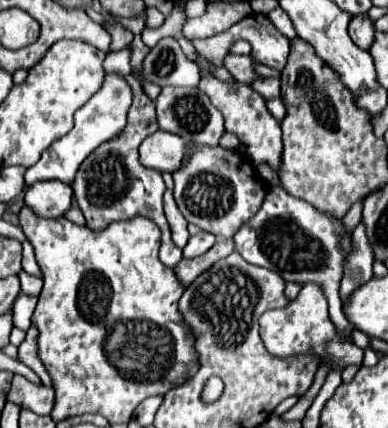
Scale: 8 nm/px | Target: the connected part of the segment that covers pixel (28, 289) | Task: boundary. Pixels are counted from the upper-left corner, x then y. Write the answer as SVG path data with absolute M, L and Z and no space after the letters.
M25 271L19 273L19 279L21 279L21 293L23 295L33 295L37 297L41 293L41 287L43 287L43 281L41 279L35 279L31 275L27 275Z

